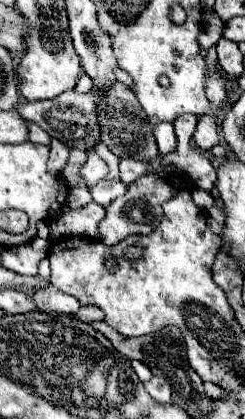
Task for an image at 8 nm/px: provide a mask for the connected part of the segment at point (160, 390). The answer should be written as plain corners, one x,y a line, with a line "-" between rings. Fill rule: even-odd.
153,377
145,383
145,389
157,403
171,403
171,387
165,383
165,379

